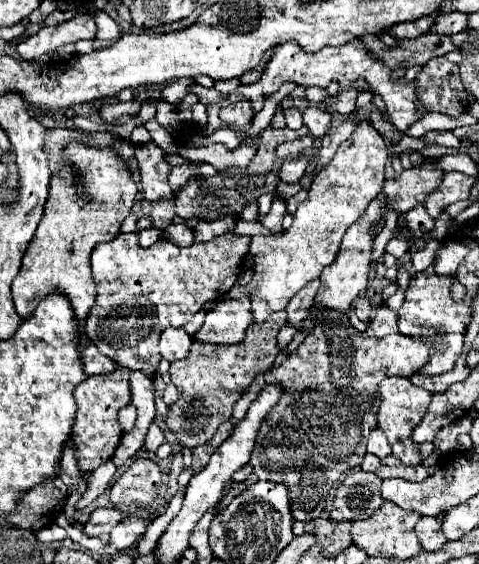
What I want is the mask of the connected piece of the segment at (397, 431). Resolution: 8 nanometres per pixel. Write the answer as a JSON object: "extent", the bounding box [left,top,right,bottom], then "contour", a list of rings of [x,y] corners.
{"extent":[378,378,432,466],"contour":[[[386,378],[380,386],[380,394],[382,394],[382,404],[380,404],[380,412],[378,412],[378,426],[388,436],[392,454],[398,456],[402,460],[402,464],[406,464],[406,466],[422,464],[420,444],[416,444],[412,440],[412,430],[424,418],[432,394],[426,394],[426,390],[414,386],[408,378]]]}

